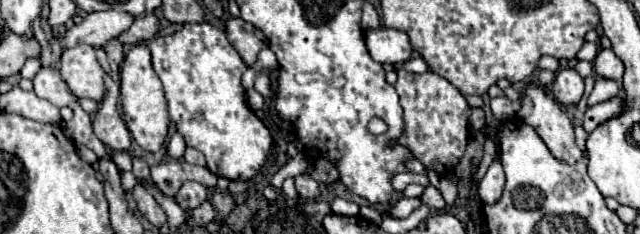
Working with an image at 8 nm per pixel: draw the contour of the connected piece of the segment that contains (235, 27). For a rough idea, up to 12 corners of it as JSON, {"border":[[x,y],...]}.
{"border":[[242,18],[226,22],[226,36],[246,66],[266,36]]}

